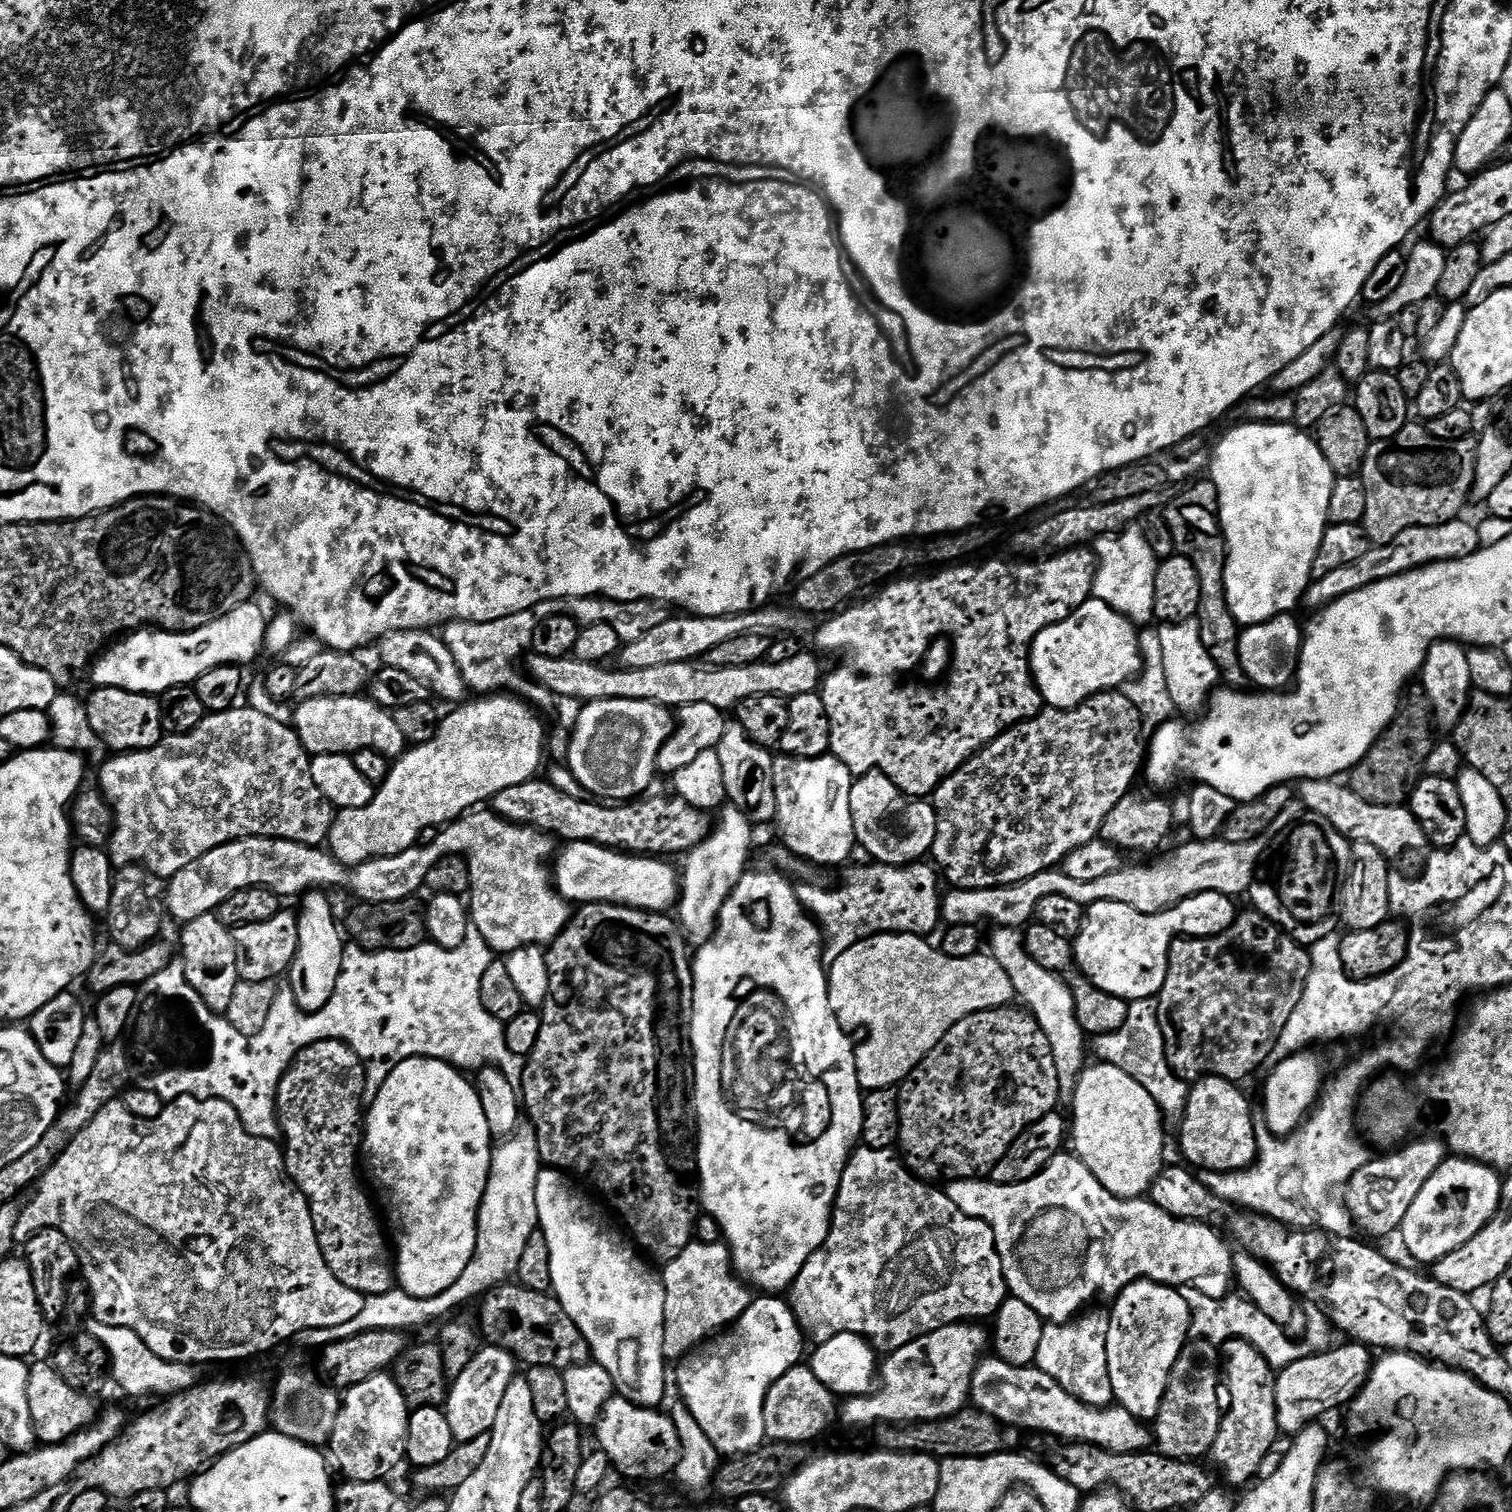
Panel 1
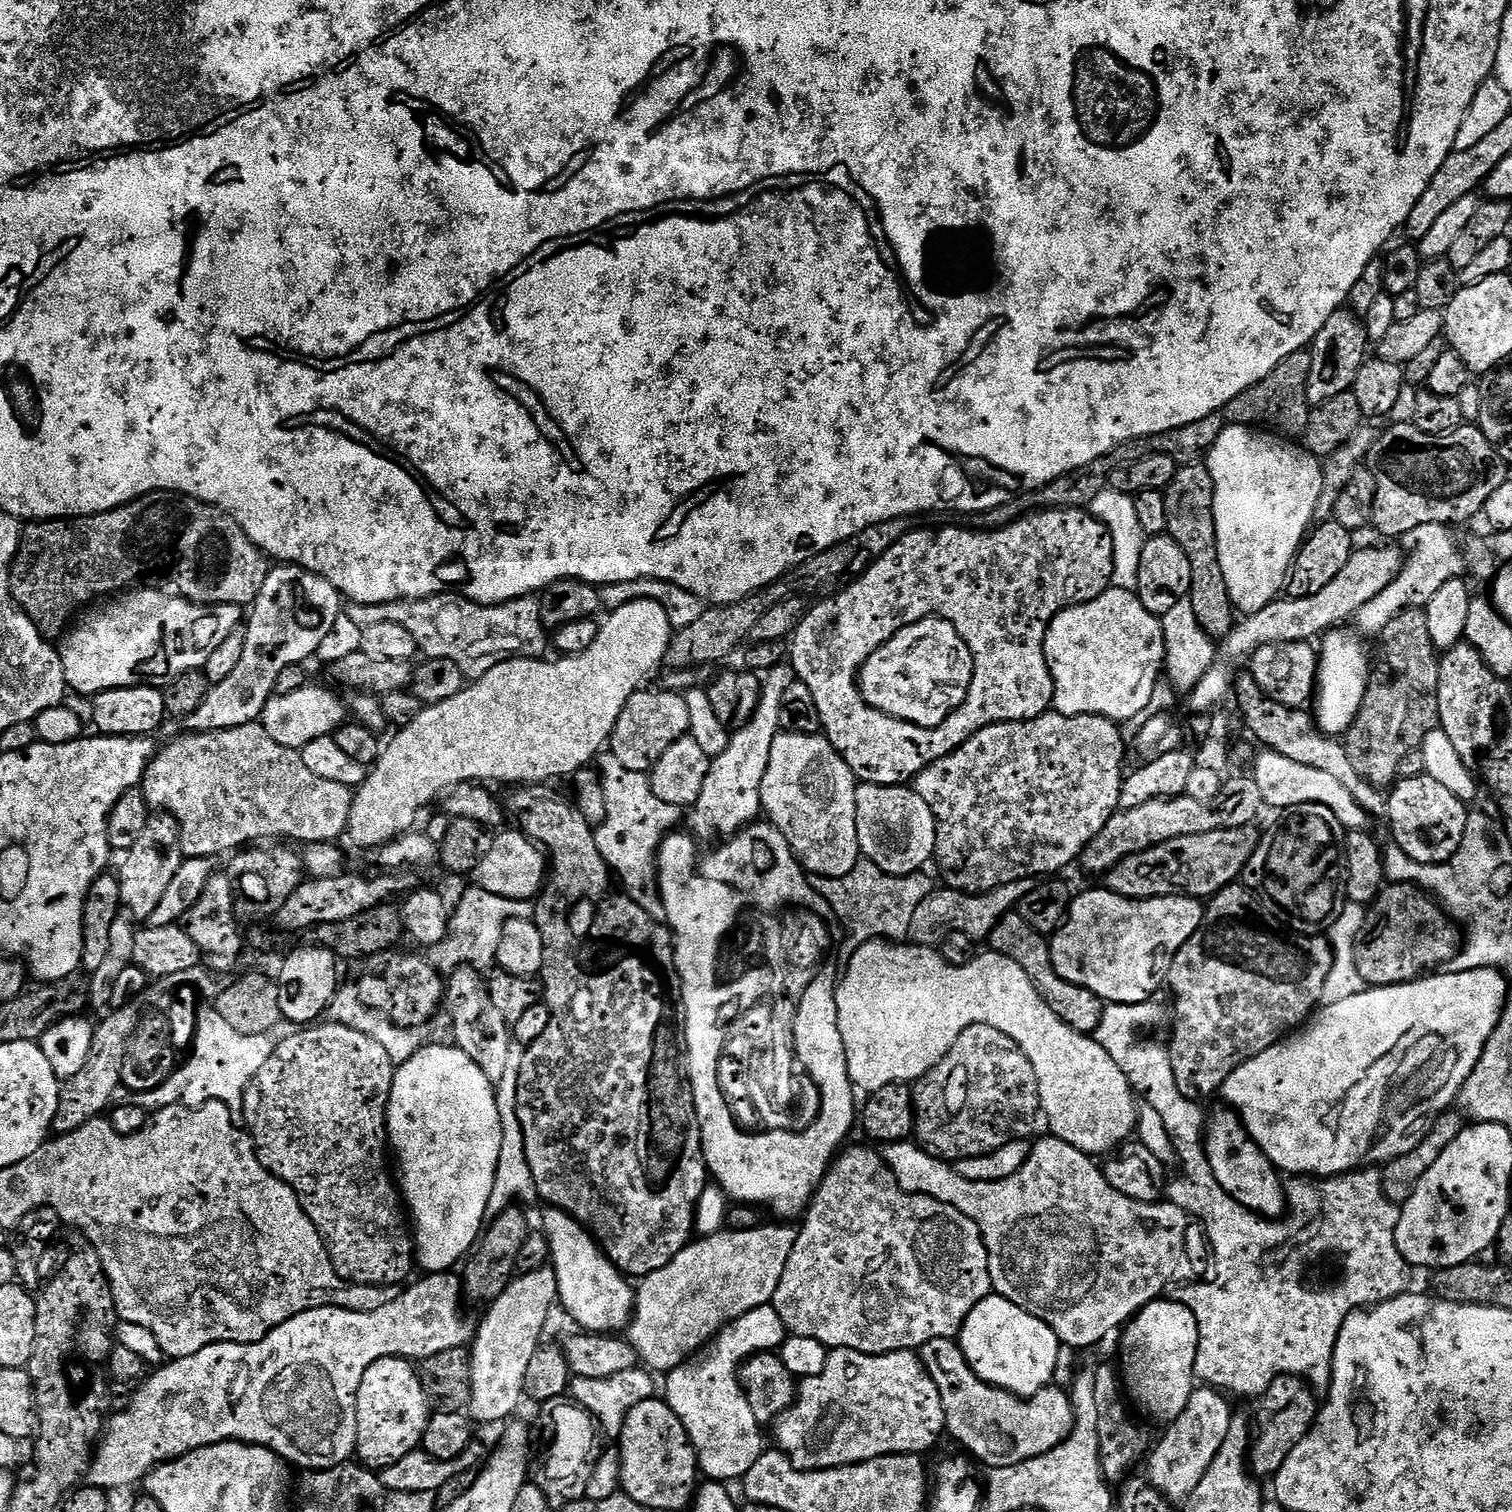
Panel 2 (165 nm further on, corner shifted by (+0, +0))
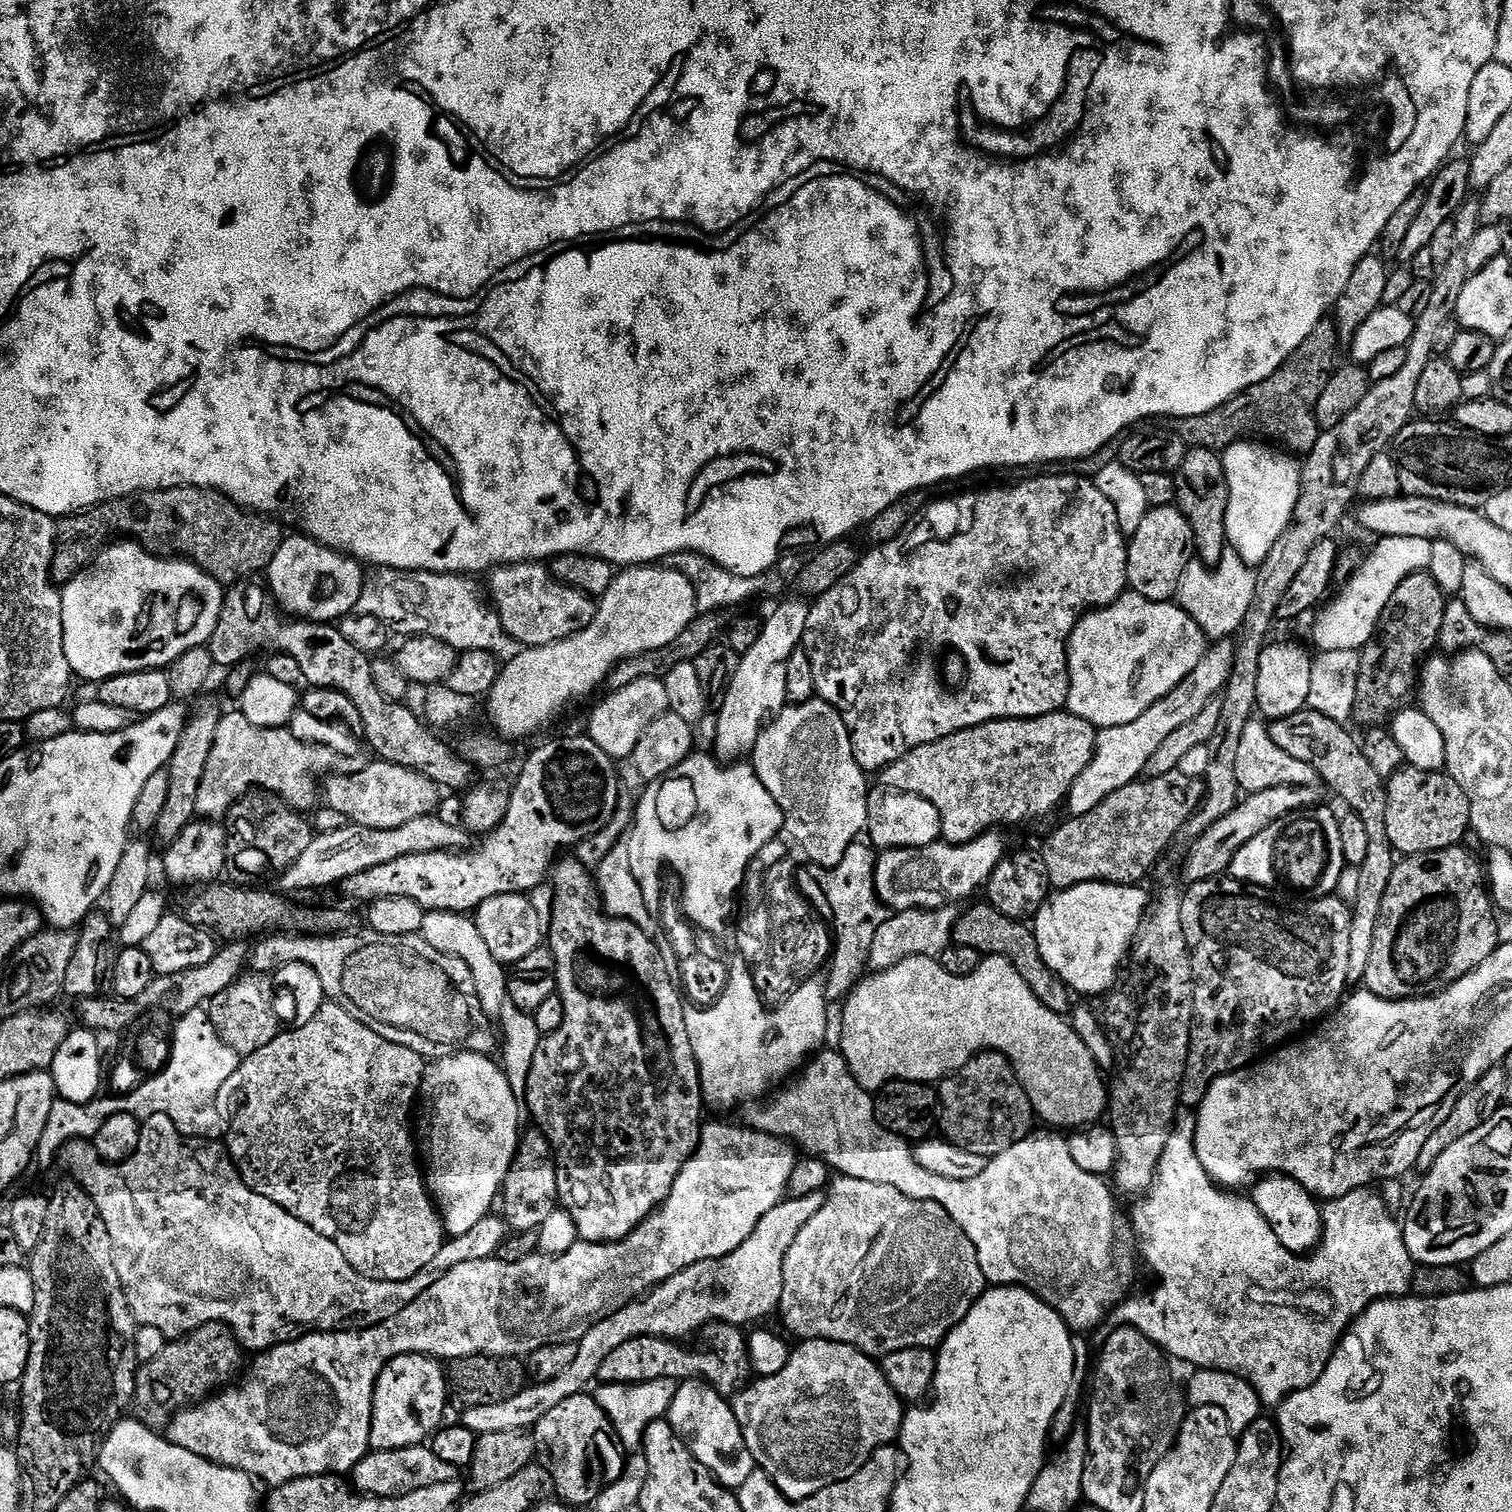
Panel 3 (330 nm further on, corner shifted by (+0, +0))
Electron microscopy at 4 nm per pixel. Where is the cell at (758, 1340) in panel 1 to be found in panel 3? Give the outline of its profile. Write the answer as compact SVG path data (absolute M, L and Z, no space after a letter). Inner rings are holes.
M686 1380L677 1387L666 1419L688 1445L693 1460L701 1464L723 1488L738 1490L742 1482L757 1471L731 1403L704 1380Z

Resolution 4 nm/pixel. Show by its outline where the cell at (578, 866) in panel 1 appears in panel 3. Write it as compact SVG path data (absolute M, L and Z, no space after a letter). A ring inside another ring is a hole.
M436 814L416 818L409 824L398 829L361 828L346 826L336 828L333 832L316 834L310 846L302 856L290 865L283 873L280 884L285 893L304 892L307 888L328 888L331 884L339 885L342 880L370 867L394 861L404 855L416 852L446 852L464 850L469 847L469 833L463 827L455 828L440 822Z

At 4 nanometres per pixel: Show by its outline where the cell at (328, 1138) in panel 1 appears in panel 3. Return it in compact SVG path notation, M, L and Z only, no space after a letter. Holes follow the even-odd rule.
M331 1002L323 1004L310 1022L293 1029L293 1032L281 1031L280 1035L274 1038L274 1042L270 1042L270 1046L262 1046L260 1052L243 1061L243 1071L248 1071L248 1081L244 1084L246 1103L239 1108L229 1130L227 1127L224 1145L228 1155L252 1191L270 1198L288 1213L301 1218L302 1222L317 1230L318 1234L330 1238L342 1250L342 1254L346 1254L346 1262L354 1266L358 1274L371 1280L386 1282L414 1278L418 1270L430 1266L438 1250L442 1250L442 1246L446 1243L444 1222L429 1193L426 1176L418 1159L418 1144L414 1139L414 1105L420 1095L420 1084L424 1081L425 1057L419 1056L406 1046L387 1041L380 1032L375 1032L370 1026L358 1022L354 1014L342 1010L342 1006Z

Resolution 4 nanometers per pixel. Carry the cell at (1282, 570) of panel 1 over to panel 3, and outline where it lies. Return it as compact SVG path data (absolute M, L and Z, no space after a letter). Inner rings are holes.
M1251 439L1240 440L1222 453L1228 487L1226 540L1230 548L1251 566L1259 566L1266 554L1270 554L1274 542L1282 538L1282 530L1290 526L1300 497L1301 461L1287 451L1267 446L1272 447Z

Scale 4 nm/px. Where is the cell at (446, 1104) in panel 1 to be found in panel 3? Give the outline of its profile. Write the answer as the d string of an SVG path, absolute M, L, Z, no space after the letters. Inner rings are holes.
M453 1052L433 1059L424 1069L424 1081L420 1084L420 1095L418 1097L418 1152L422 1157L423 1167L426 1169L426 1183L429 1193L439 1211L440 1218L444 1222L445 1233L455 1238L466 1234L472 1227L478 1226L482 1209L480 1209L480 1152L508 1152L515 1153L520 1144L522 1127L520 1128L520 1112L522 1116L522 1104L518 1099L518 1092L512 1088L511 1082L505 1069L492 1061L491 1055L483 1052Z

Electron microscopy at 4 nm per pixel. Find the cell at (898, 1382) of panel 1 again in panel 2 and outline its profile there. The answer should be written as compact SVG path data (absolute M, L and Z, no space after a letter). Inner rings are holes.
M849 1348L831 1349L822 1374L799 1381L796 1400L778 1417L775 1428L779 1451L805 1472L861 1464L879 1456L925 1454L946 1432L938 1386L915 1351L871 1356Z

